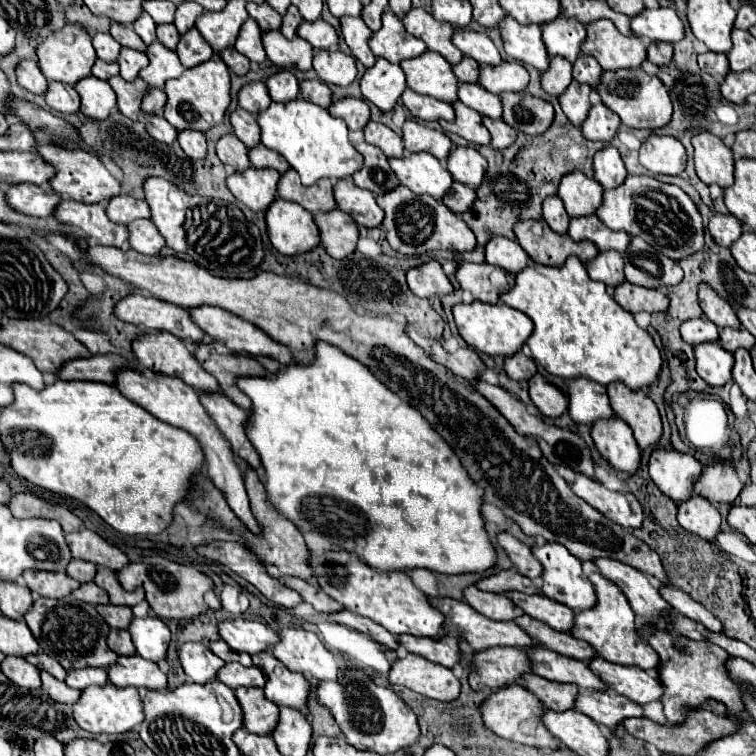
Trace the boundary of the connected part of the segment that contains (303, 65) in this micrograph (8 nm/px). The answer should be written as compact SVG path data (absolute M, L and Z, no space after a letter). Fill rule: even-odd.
M281 31L263 33L263 47L267 57L279 69L299 69L309 71L313 61L313 47L305 43L301 37L293 37L291 41L283 37Z

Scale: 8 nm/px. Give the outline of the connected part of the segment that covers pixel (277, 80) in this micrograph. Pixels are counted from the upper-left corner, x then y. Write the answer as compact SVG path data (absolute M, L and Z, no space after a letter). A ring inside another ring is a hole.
M281 71L277 75L271 75L265 81L265 85L269 89L271 99L277 103L287 103L299 97L299 81L291 71Z

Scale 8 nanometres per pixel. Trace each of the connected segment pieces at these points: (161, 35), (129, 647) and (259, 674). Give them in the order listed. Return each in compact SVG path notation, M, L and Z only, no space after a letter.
M157 25L157 39L171 51L175 51L179 43L179 33L173 25Z
M113 631L107 637L107 643L111 647L111 651L115 651L117 655L135 655L135 647L133 641L129 637L129 631Z
M225 663L225 667L219 669L217 679L223 681L231 689L237 689L237 687L263 687L265 685L265 675L257 665L243 667L239 663Z

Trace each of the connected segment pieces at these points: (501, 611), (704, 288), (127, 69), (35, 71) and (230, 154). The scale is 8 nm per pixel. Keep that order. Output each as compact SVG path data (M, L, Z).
M467 587L467 589L463 589L463 597L473 609L477 609L481 615L495 619L495 621L511 621L511 619L523 615L523 609L519 609L503 593L489 593L489 591L481 591L477 587Z
M699 285L699 303L701 303L701 309L707 315L707 319L713 321L719 329L723 329L723 327L741 329L737 313L709 285Z
M121 49L121 55L119 55L119 67L121 67L121 77L125 81L131 81L131 79L137 79L139 71L147 65L147 55L141 53L141 51L135 51L135 49Z
M21 61L17 65L17 83L37 95L43 95L47 91L47 79L45 75L39 71L39 65L35 61Z
M225 135L219 139L217 143L217 155L225 165L231 165L235 171L245 171L251 167L249 155L247 155L247 147L233 135Z

